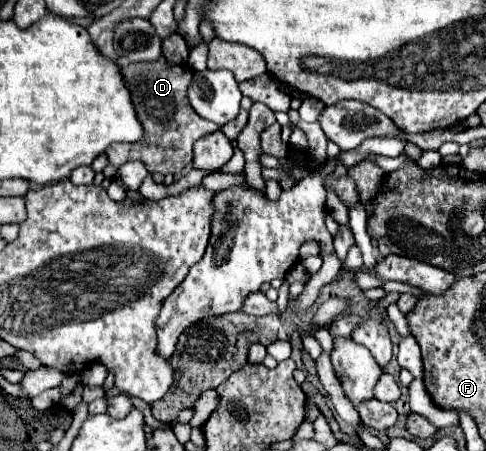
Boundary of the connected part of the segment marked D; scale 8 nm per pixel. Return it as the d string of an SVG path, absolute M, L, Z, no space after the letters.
M164 57L154 63L130 63L122 67L122 75L126 85L132 93L132 103L136 107L136 115L144 127L144 139L136 143L112 143L106 155L110 165L120 167L126 161L142 161L148 173L162 173L162 175L176 175L192 161L192 145L202 135L214 133L220 127L196 115L190 107L186 89L192 81L194 71L188 65L168 65Z

